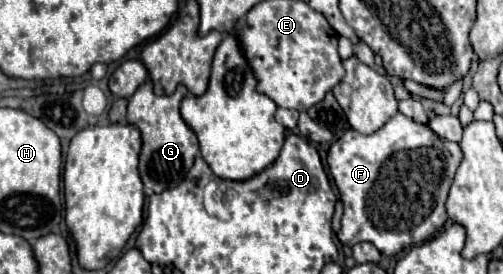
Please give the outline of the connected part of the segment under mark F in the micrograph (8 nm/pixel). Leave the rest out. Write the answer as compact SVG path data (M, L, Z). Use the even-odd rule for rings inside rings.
M400 112L374 134L346 130L328 150L330 174L344 204L338 240L348 246L366 240L386 256L424 242L448 220L444 202L460 160L456 142L440 140L428 126Z

